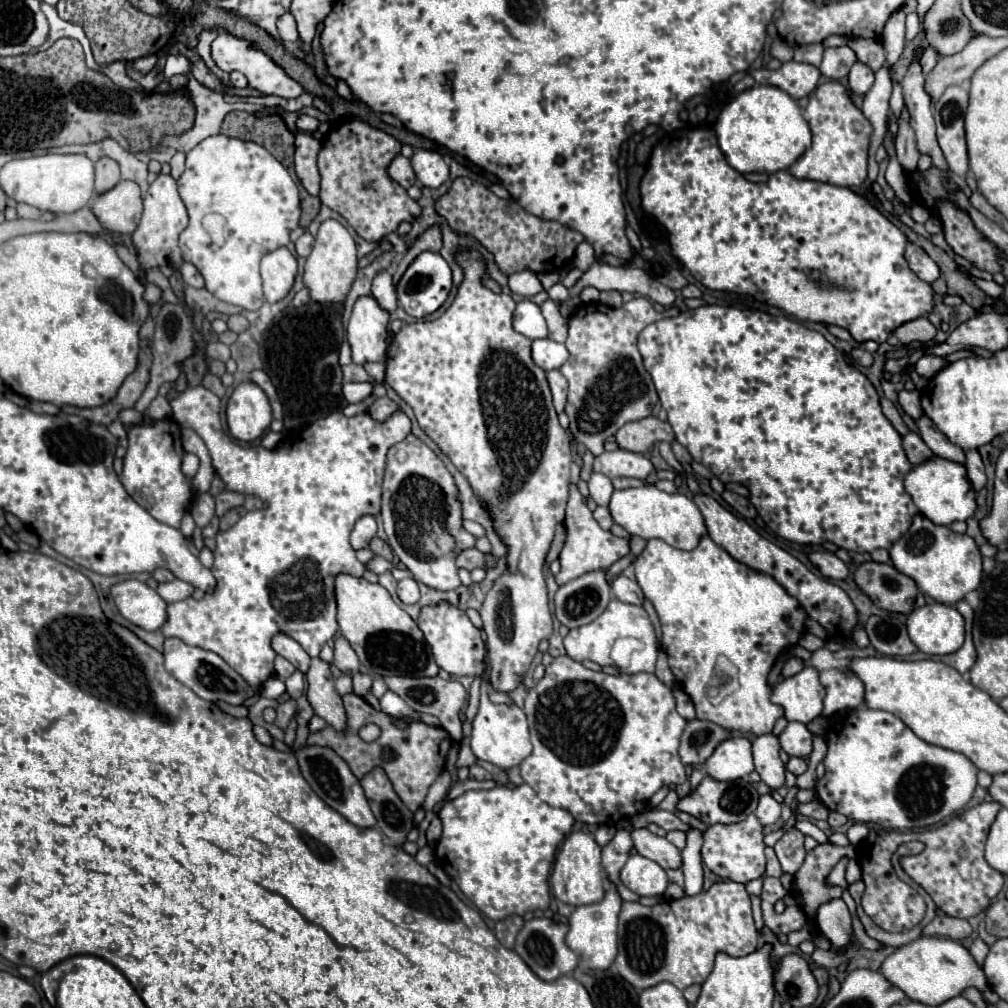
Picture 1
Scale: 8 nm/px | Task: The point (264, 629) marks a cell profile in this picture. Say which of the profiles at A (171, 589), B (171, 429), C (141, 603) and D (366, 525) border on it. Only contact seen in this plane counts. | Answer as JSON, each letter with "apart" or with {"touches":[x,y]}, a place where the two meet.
{"A":{"touches":[179,600]},"B":{"touches":[176,422]},"C":{"touches":[166,616]},"D":{"touches":[361,517]}}

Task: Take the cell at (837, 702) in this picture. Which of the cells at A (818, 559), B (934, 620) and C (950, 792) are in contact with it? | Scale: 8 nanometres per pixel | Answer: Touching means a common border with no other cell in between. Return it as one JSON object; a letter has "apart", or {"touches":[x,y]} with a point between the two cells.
{"A":"apart","B":"apart","C":{"touches":[856,707]}}

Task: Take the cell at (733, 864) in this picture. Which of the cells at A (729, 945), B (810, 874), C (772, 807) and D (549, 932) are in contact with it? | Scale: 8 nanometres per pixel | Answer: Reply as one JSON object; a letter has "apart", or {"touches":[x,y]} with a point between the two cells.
{"A":{"touches":[733,881]},"B":"apart","C":{"touches":[758,819]},"D":"apart"}

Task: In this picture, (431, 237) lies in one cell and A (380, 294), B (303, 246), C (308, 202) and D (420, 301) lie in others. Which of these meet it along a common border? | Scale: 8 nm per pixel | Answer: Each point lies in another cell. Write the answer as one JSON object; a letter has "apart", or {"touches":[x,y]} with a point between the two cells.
{"A":{"touches":[392,277]},"B":"apart","C":"apart","D":{"touches":[413,261]}}

